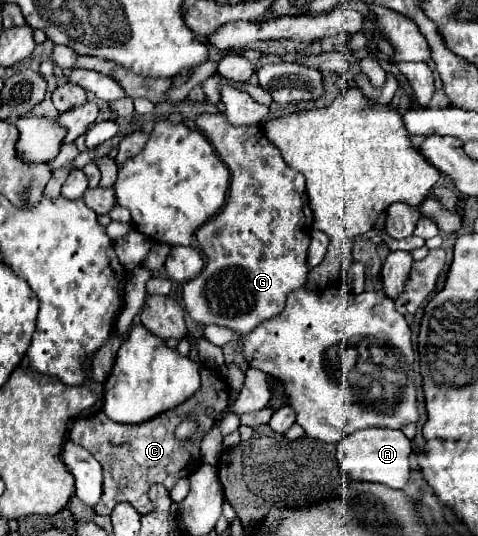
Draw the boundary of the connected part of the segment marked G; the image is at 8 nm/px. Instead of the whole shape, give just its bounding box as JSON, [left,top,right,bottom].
[182,112,312,334]

